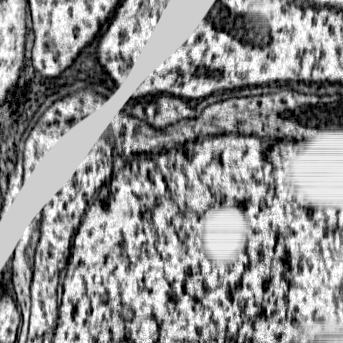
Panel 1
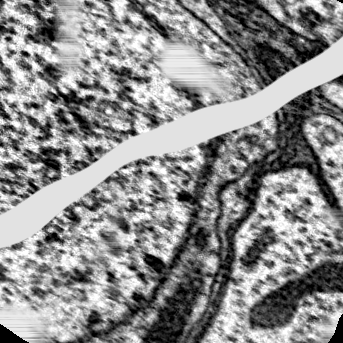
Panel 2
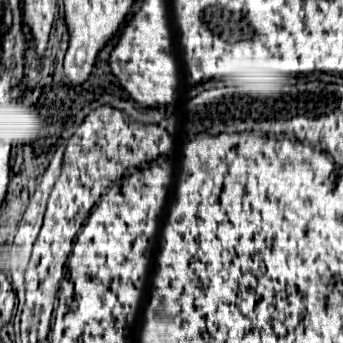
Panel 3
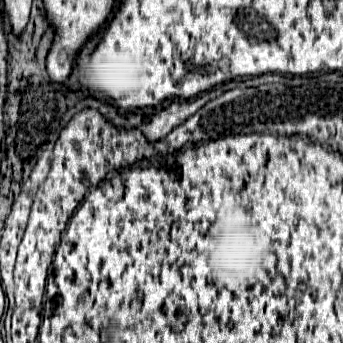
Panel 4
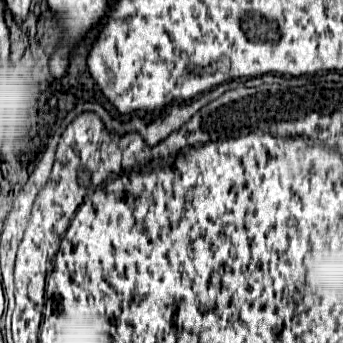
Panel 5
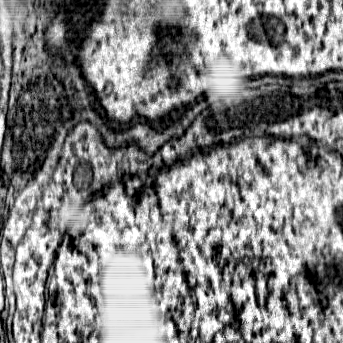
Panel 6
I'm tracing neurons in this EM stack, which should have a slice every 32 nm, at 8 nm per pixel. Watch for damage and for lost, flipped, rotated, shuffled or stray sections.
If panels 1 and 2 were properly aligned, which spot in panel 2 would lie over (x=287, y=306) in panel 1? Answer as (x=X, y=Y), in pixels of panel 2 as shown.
(x=3, y=191)

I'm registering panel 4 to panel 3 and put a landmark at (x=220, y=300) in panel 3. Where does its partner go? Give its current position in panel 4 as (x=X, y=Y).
(x=233, y=300)

